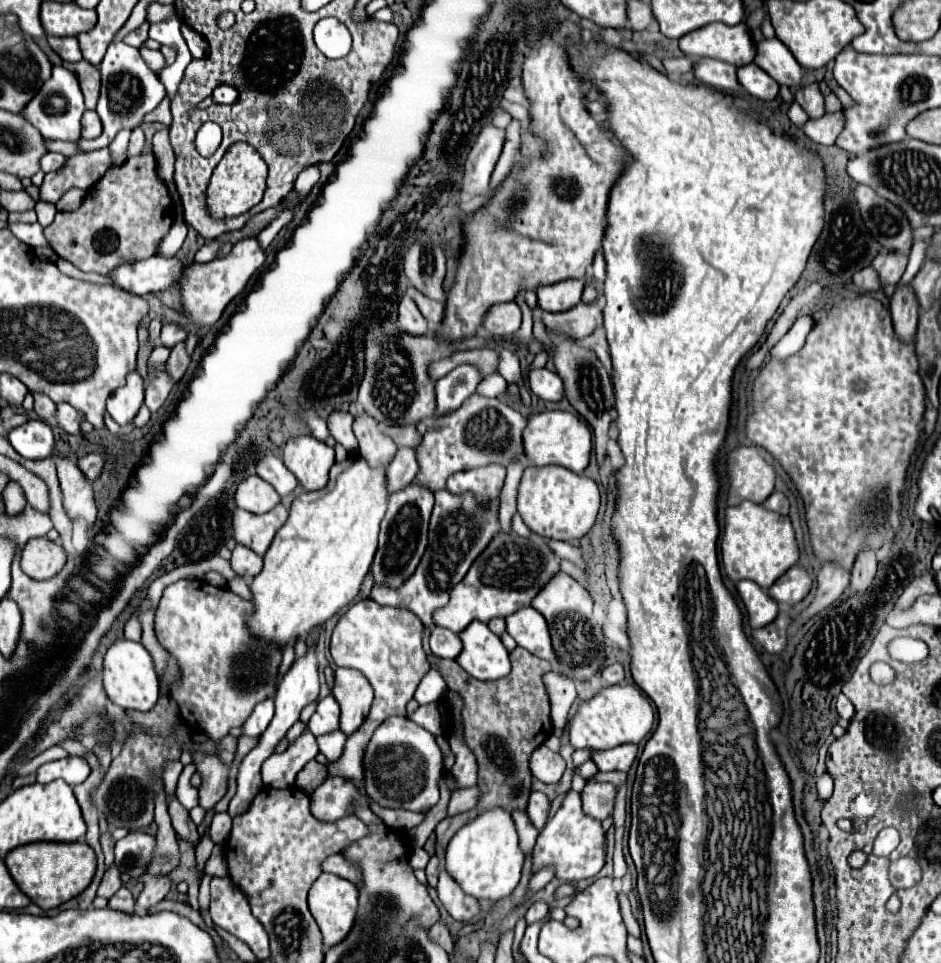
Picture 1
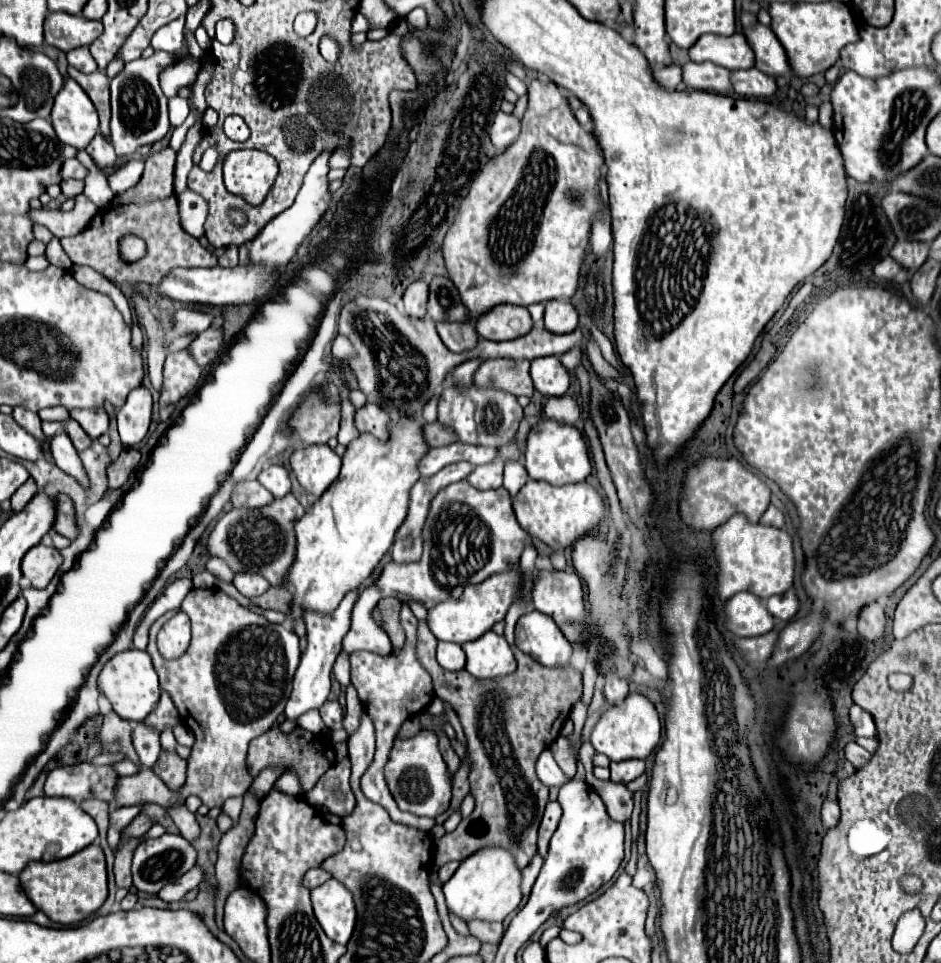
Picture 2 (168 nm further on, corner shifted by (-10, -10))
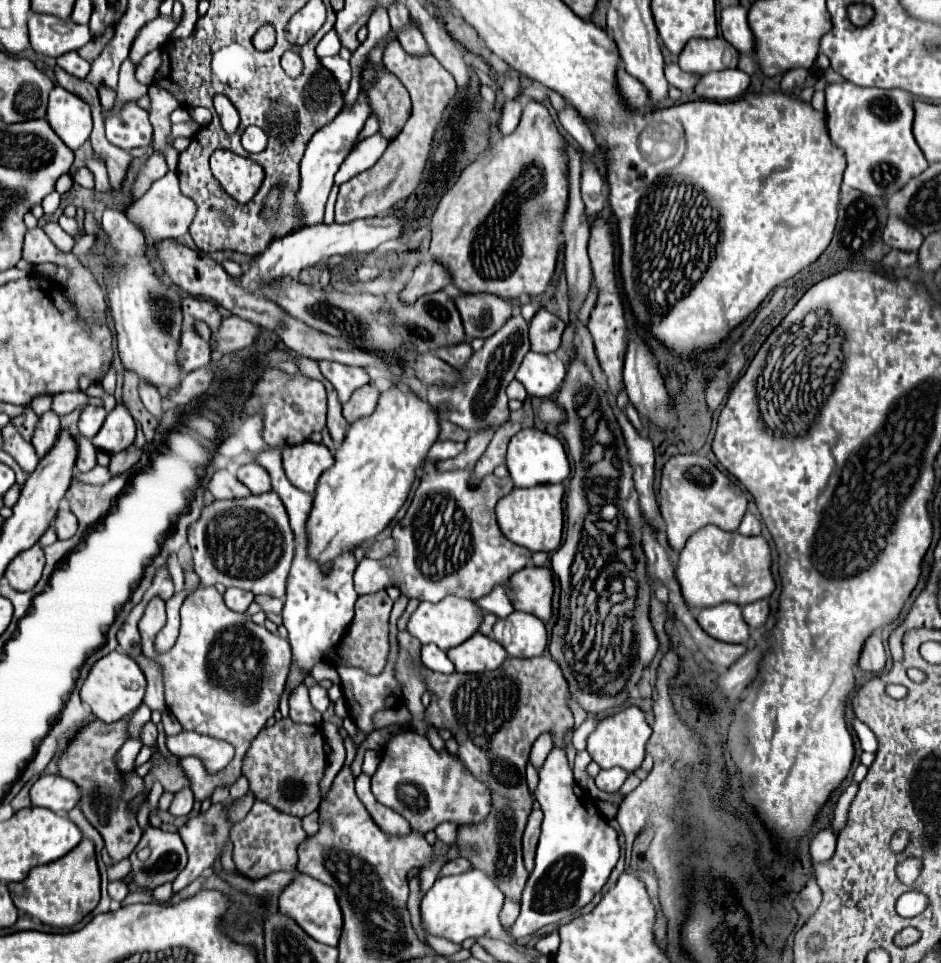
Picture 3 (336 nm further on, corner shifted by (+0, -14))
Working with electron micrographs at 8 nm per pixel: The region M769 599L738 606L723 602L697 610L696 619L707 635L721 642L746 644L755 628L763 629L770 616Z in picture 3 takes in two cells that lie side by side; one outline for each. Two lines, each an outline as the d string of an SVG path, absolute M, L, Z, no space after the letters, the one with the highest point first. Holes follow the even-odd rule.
M769 599L759 600L742 606L743 619L749 625L749 629L755 631L755 628L763 629L764 624L770 616Z
M723 602L696 612L697 622L707 635L721 642L746 644L752 630L743 619L742 606Z

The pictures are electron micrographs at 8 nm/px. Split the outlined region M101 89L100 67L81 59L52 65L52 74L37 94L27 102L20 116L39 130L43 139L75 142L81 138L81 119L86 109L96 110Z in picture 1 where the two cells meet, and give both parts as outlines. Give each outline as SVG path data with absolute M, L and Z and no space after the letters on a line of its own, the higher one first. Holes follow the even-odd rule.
M81 59L80 62L63 61L63 67L76 74L88 110L96 110L101 89L100 67Z
M52 65L51 77L43 82L41 89L23 107L20 116L39 130L43 139L77 143L81 138L81 119L85 111L84 97L76 74L63 65Z

